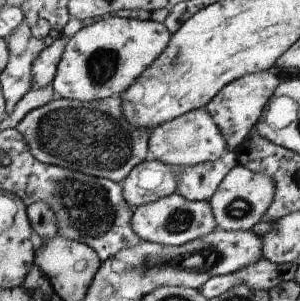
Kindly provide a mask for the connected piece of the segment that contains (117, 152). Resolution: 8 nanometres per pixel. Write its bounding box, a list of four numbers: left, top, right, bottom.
[16,95,152,184]

